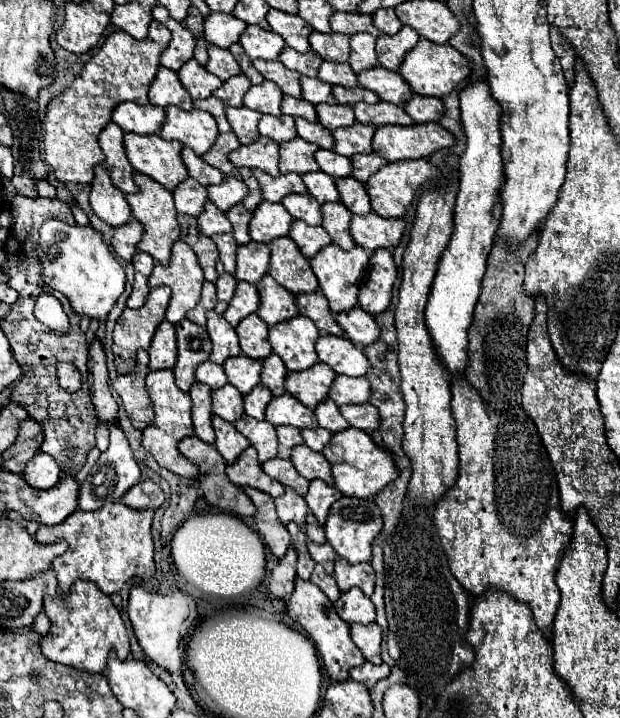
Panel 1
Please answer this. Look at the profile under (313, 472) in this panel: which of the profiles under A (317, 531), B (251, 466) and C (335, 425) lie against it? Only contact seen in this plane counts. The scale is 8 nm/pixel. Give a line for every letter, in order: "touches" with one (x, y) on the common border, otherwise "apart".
A: apart
B: apart
C: apart

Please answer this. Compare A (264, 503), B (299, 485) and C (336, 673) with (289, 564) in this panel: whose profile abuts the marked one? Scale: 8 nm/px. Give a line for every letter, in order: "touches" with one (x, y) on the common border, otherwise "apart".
A: touches (285, 551)
B: apart
C: touches (293, 588)

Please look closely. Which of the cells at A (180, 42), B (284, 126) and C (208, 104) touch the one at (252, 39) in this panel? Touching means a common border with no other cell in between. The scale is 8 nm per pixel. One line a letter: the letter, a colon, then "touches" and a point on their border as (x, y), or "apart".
A: apart
B: apart
C: apart

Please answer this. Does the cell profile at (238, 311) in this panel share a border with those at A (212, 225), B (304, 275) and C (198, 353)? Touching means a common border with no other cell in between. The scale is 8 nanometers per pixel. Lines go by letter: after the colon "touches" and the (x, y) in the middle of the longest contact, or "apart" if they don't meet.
A: apart
B: apart
C: apart

